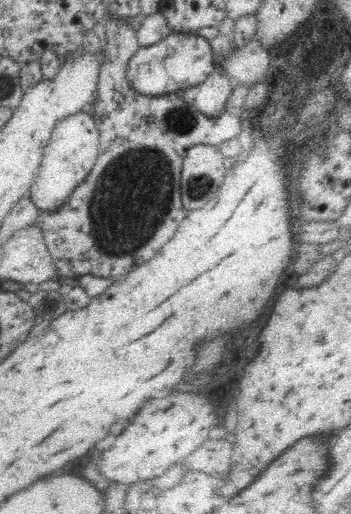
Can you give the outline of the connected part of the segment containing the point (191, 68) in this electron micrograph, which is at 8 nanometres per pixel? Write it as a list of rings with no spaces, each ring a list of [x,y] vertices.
[[[172,32],[161,42],[140,47],[139,51],[129,59],[125,76],[131,88],[142,95],[157,97],[179,92],[185,88],[203,83],[211,73],[222,69],[227,61],[213,53],[208,41],[207,33],[188,34],[186,32]]]

